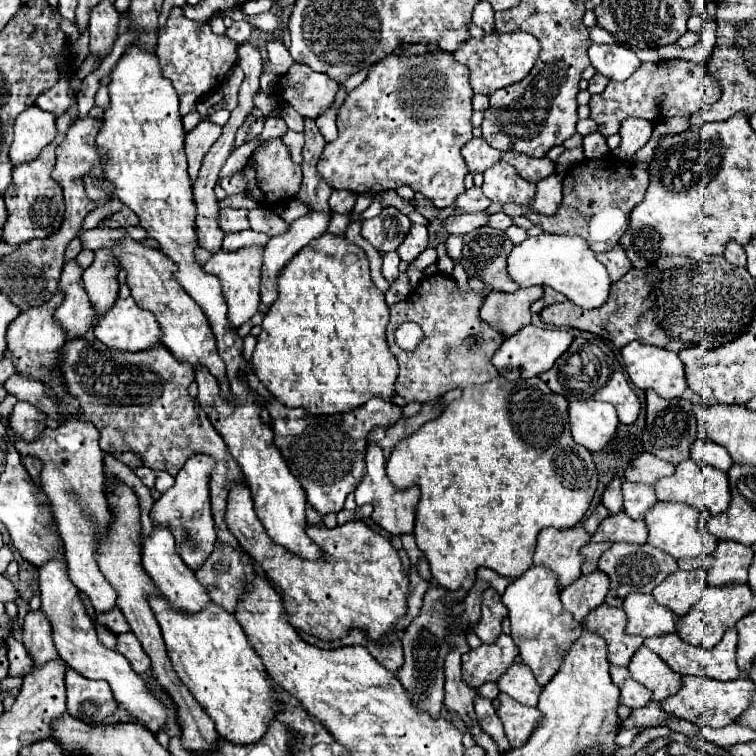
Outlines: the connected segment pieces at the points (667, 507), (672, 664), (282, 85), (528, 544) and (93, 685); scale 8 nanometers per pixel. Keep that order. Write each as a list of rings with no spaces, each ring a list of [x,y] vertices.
[[[658,501],[648,511],[648,517],[644,519],[648,527],[648,543],[662,549],[664,553],[672,555],[674,559],[684,559],[684,557],[702,557],[710,551],[706,549],[702,541],[702,529],[700,529],[700,511],[688,503],[670,503],[670,501]]]
[[[728,629],[728,633],[724,633],[722,641],[714,649],[710,649],[710,651],[684,643],[676,633],[644,639],[644,645],[648,649],[652,649],[656,655],[660,655],[662,661],[668,663],[668,667],[674,669],[680,675],[700,675],[700,677],[720,679],[720,681],[732,681],[732,679],[740,677],[740,671],[738,671],[738,665],[736,665],[736,645],[738,645],[736,629]]]
[[[296,63],[278,81],[280,103],[292,105],[302,117],[316,119],[332,101],[338,91],[338,83],[326,73],[316,73],[306,65]]]
[[[498,375],[496,379],[492,379],[488,383],[466,387],[462,391],[462,397],[452,401],[448,407],[444,407],[440,417],[424,423],[416,433],[412,433],[408,437],[402,437],[396,443],[396,447],[392,449],[392,455],[390,455],[388,463],[386,463],[386,471],[388,471],[390,481],[396,487],[408,487],[408,485],[414,485],[414,483],[420,487],[420,501],[416,505],[414,537],[416,537],[418,547],[426,553],[432,577],[444,589],[458,593],[458,595],[454,595],[454,601],[466,597],[466,593],[470,591],[470,587],[472,587],[472,583],[476,579],[476,569],[478,567],[490,567],[490,569],[494,569],[496,573],[500,573],[504,577],[520,577],[532,565],[532,555],[534,555],[534,549],[536,549],[538,533],[542,529],[546,529],[546,527],[570,529],[576,523],[580,523],[582,517],[586,515],[588,507],[590,507],[590,501],[592,501],[592,497],[596,493],[596,485],[598,485],[598,475],[596,475],[592,453],[572,439],[570,421],[568,421],[568,401],[562,395],[552,393],[548,389],[548,385],[540,377],[508,381],[506,377]]]
[[[68,667],[66,671],[68,713],[84,723],[102,723],[116,711],[116,699],[106,681],[92,681]]]

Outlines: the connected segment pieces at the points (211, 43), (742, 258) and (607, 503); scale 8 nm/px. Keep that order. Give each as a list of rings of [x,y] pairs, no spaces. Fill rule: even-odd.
[[[174,7],[166,27],[158,31],[156,55],[164,77],[168,77],[180,97],[180,107],[196,107],[196,101],[206,97],[210,91],[220,87],[220,81],[236,65],[238,45],[226,35],[214,35],[210,23],[198,23],[184,17],[180,7]]]
[[[730,241],[730,243],[726,245],[724,257],[726,257],[732,265],[738,265],[738,267],[744,267],[744,265],[746,265],[746,251],[744,251],[744,247],[742,247],[738,241]]]
[[[614,479],[614,481],[606,487],[606,491],[604,491],[604,495],[602,495],[602,505],[610,511],[610,515],[616,515],[616,513],[622,511],[620,485],[622,485],[622,481],[620,481],[620,479]]]

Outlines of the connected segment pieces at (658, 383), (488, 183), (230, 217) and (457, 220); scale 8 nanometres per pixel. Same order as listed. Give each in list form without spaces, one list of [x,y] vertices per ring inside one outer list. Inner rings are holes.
[[[632,341],[622,349],[622,359],[638,389],[654,389],[664,399],[680,397],[688,389],[682,361],[674,351]]]
[[[500,161],[494,167],[484,171],[482,191],[492,201],[528,203],[534,197],[534,183],[524,181],[522,177],[518,177],[512,165],[508,165],[506,161]]]
[[[222,209],[220,219],[218,219],[222,233],[230,235],[230,233],[240,233],[244,229],[250,229],[246,213],[248,213],[246,209]]]
[[[486,211],[472,213],[472,215],[454,215],[444,221],[444,227],[448,233],[468,233],[468,231],[474,231],[474,229],[486,225],[488,217],[490,215]]]

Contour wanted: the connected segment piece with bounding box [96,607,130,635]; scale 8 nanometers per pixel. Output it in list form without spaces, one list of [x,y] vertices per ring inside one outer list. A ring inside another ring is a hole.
[[[118,607],[112,609],[112,613],[100,613],[100,615],[96,615],[96,621],[100,621],[100,625],[112,629],[112,633],[116,633],[116,635],[130,631],[128,621],[126,621],[126,617],[122,615],[122,611]]]

